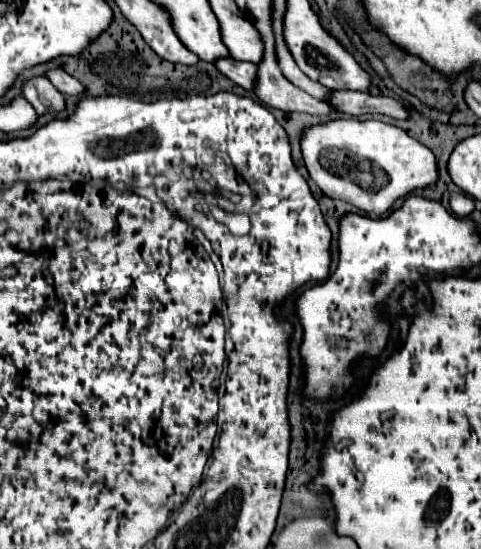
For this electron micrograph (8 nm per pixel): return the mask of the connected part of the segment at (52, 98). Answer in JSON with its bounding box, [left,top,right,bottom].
[22,77,64,115]

